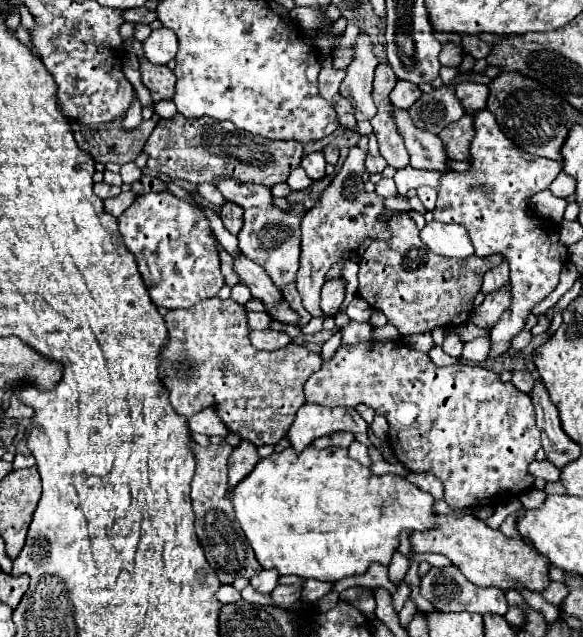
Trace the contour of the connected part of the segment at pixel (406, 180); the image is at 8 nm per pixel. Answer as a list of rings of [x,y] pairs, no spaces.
[[[411,165],[405,169],[399,169],[395,173],[395,183],[397,183],[397,193],[399,195],[407,195],[409,189],[417,189],[421,185],[429,185],[429,187],[439,187],[439,171],[421,171],[421,169],[413,169]]]

